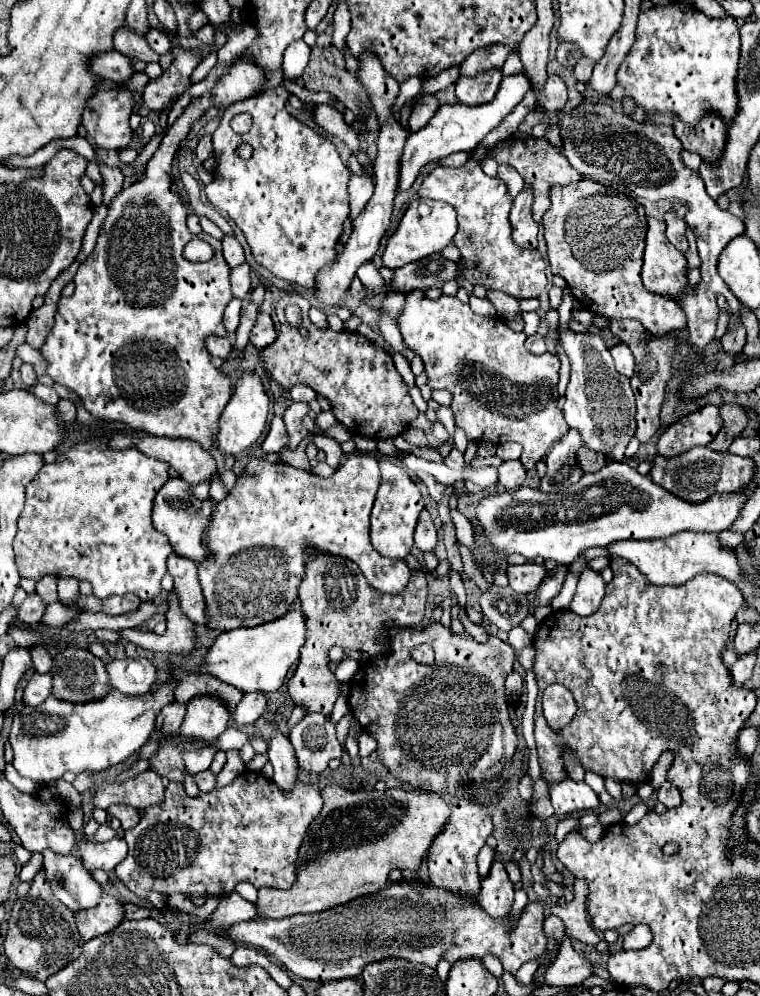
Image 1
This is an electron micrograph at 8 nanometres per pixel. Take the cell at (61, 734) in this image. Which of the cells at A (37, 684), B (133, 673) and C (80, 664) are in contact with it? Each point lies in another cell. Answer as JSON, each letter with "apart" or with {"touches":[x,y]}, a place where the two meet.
{"A":{"touches":[40,703]},"B":{"touches":[134,695]},"C":{"touches":[81,703]}}

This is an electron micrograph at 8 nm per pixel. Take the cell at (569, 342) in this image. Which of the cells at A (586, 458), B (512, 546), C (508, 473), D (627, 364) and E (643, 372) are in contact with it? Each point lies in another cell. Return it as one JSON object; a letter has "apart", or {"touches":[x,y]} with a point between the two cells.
{"A":{"touches":[599,451]},"B":{"touches":[617,460]},"C":"apart","D":{"touches":[615,366]},"E":{"touches":[635,406]}}

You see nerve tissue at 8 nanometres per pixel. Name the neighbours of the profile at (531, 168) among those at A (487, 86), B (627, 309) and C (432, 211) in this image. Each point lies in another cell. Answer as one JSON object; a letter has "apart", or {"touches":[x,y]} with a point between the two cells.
{"A":"apart","B":{"touches":[549,194]},"C":"apart"}

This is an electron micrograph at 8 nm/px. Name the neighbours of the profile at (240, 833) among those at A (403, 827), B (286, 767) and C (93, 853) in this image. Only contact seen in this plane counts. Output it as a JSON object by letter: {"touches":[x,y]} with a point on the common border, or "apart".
{"A":{"touches":[298,850]},"B":{"touches":[283,788]},"C":{"touches":[125,856]}}

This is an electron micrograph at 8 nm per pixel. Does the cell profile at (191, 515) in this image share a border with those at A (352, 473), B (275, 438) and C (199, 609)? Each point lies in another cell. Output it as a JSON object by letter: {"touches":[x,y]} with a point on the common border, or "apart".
{"A":{"touches":[205,540]},"B":"apart","C":{"touches":[185,558]}}

